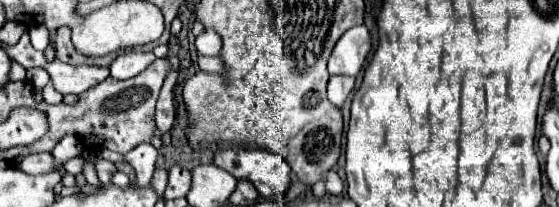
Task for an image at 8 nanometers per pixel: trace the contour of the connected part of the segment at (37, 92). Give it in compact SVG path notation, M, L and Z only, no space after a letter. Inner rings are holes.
M41 67L29 69L26 71L27 80L31 81L34 86L34 98L38 102L43 101L41 89L50 80L47 71Z

